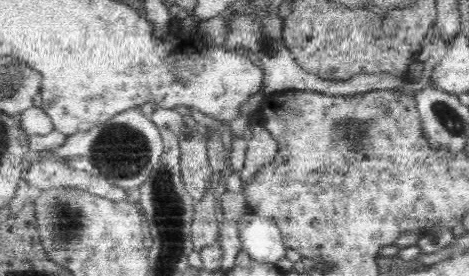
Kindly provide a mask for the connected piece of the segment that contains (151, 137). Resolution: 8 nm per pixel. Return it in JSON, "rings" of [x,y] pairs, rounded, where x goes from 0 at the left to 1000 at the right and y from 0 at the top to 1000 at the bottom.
{"rings":[[[299,384],[235,424],[222,449],[143,493],[141,511],[109,547],[136,576],[154,616],[226,641],[243,670],[273,685],[296,670],[324,630],[348,554],[348,504],[339,460],[307,417]]]}

